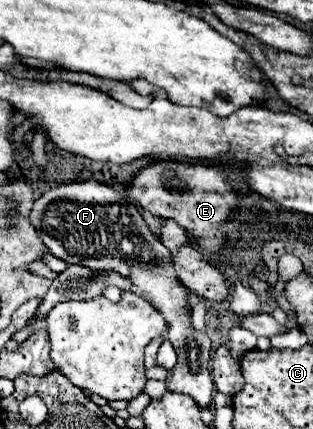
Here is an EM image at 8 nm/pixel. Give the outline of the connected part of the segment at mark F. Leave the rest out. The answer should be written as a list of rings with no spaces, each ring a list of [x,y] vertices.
[[[90,179],[84,183],[60,185],[46,191],[40,199],[34,201],[32,225],[54,257],[66,263],[90,267],[94,271],[116,271],[138,287],[138,291],[152,303],[152,307],[168,321],[166,337],[178,355],[178,363],[166,377],[166,387],[174,393],[190,395],[200,405],[200,409],[210,409],[214,397],[214,383],[208,371],[210,337],[192,327],[188,313],[188,289],[180,283],[174,271],[172,253],[148,229],[134,205],[134,201],[116,191],[108,195],[106,185],[98,185],[94,179]]]

